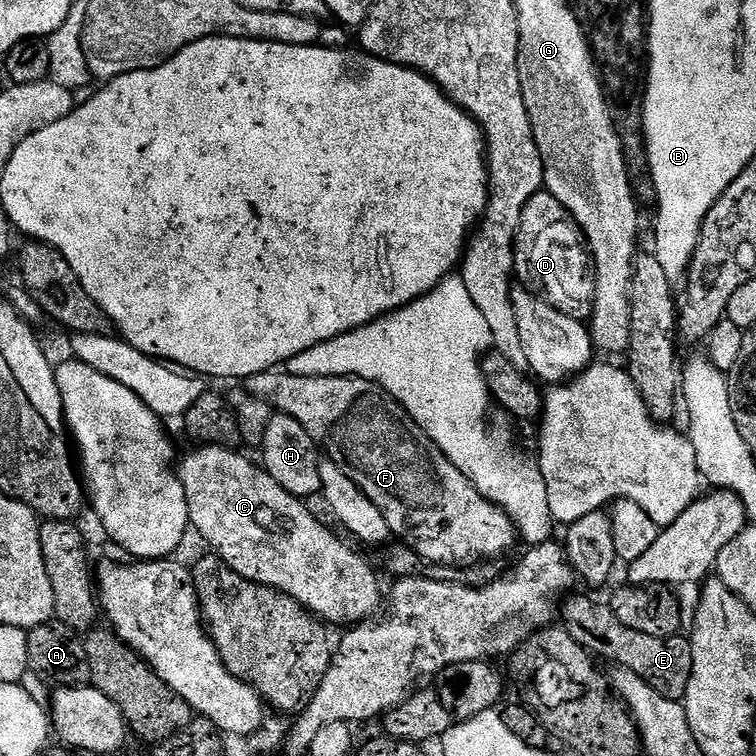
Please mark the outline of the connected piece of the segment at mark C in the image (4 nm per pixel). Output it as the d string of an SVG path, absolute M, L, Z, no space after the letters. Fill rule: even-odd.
M200 446L192 452L184 461L178 464L178 475L180 482L186 492L186 506L188 507L188 523L197 532L206 543L209 544L211 551L220 559L226 562L226 566L230 566L238 574L242 574L242 578L258 582L267 588L276 588L279 592L285 592L287 596L293 596L295 600L303 606L307 612L311 612L313 616L321 621L332 624L344 624L349 622L368 622L373 619L381 611L382 596L380 600L380 584L376 581L376 576L372 573L372 568L351 548L351 543L343 544L322 521L316 520L316 516L307 508L305 501L299 496L292 496L286 490L282 490L282 486L278 486L278 482L274 482L274 478L270 478L270 474L265 472L259 463L251 464L246 457L240 452L231 452L228 448L216 448L217 446Z

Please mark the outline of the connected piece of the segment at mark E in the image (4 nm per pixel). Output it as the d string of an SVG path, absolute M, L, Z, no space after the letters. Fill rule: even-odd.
M569 595L563 601L562 626L570 634L570 638L578 642L578 646L582 646L601 661L609 660L616 668L625 668L638 674L638 678L654 686L658 694L671 700L683 701L694 666L690 639L682 638L683 635L680 634L670 638L653 638L651 634L630 630L630 626L618 622L618 618L607 603L599 604L598 601L590 600L586 596L576 595Z

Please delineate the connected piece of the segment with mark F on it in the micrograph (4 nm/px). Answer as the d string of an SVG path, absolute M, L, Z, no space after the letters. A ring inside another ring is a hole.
M273 370L249 376L246 381L246 389L252 396L257 396L259 399L271 404L279 415L289 416L294 418L294 422L300 423L306 429L306 434L310 434L310 438L315 442L317 449L327 459L336 463L360 487L362 494L366 494L366 498L370 498L370 502L374 502L374 506L378 506L378 510L382 510L382 518L386 518L389 533L393 537L399 538L409 548L413 548L420 555L421 561L428 563L429 560L432 566L457 566L456 564L468 566L473 562L492 562L497 559L495 556L500 556L503 552L510 551L515 544L518 544L516 523L497 504L490 502L482 494L478 494L478 490L470 482L470 478L466 478L466 474L462 474L462 470L458 470L458 466L454 466L454 462L450 462L450 458L446 458L446 454L442 454L442 450L438 450L438 446L426 434L426 430L422 430L422 426L418 426L418 422L414 422L414 418L410 418L407 410L382 386L357 376L306 378L305 376L290 374L287 370Z

